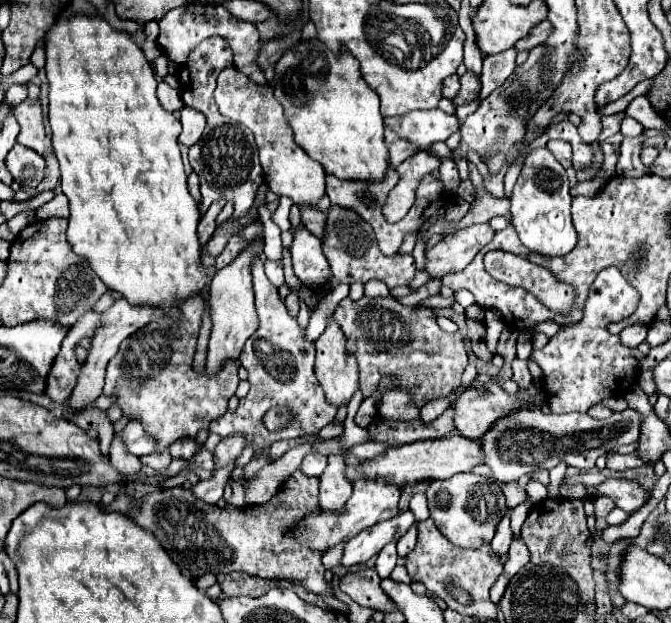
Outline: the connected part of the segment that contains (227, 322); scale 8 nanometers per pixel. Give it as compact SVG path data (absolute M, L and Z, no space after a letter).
M251 241L233 263L215 273L209 285L209 315L211 315L211 337L207 353L207 373L217 373L225 361L237 361L241 347L257 329L257 313L253 305L253 275L251 265L263 253L261 241Z

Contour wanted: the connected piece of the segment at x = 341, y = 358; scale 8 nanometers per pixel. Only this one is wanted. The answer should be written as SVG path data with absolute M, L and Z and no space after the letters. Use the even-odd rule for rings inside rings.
M327 317L327 327L323 335L315 341L317 359L315 375L321 383L325 395L333 405L349 403L351 395L359 387L357 383L357 361L345 349L345 335L337 321Z

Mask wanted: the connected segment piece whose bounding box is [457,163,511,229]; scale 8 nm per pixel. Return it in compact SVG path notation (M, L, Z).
M469 163L469 165L471 165L469 178L475 187L475 201L471 203L469 213L461 219L461 223L457 227L461 229L461 227L469 227L473 223L489 223L495 215L505 215L511 221L509 199L499 199L499 197L487 193L483 187L483 177L479 175L477 167L473 163Z

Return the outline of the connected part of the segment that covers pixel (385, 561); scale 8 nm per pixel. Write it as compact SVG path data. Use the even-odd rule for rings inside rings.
M389 543L387 547L381 549L381 553L377 555L377 561L375 561L375 569L379 573L379 577L389 577L389 573L393 571L395 567L395 561L397 561L397 551L395 551L395 543Z

